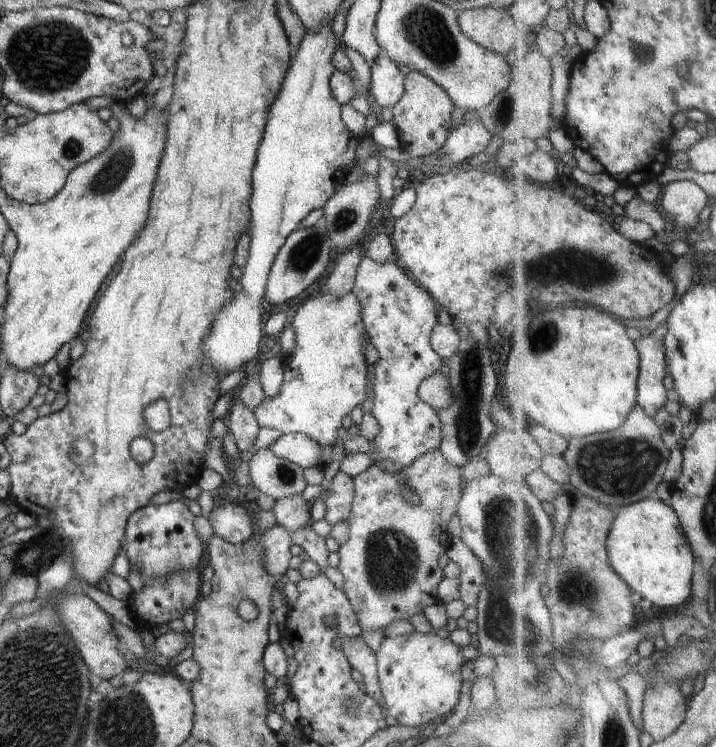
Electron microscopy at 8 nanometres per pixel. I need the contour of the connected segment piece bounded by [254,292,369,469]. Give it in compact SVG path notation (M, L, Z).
M327 293L308 298L296 311L290 313L289 320L296 335L296 346L290 357L283 363L283 383L278 393L271 399L264 399L254 411L260 427L273 428L282 434L302 433L321 446L321 460L318 468L324 469L331 462L337 430L342 426L342 418L350 415L356 406L361 405L366 396L368 384L368 363L364 354L363 343L367 332L363 325L361 306L352 293L340 298Z

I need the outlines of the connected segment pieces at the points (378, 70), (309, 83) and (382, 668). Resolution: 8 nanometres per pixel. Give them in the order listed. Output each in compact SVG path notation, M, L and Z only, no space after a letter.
M378 55L371 63L371 81L368 92L374 95L374 100L382 108L395 107L405 93L404 77L406 70L401 69L392 59Z
M332 22L323 23L319 31L306 32L298 47L296 54L292 56L284 82L276 102L272 104L268 124L264 130L264 138L258 148L258 162L254 166L254 182L252 182L252 198L250 198L250 210L252 210L252 228L250 228L251 243L247 263L242 268L242 278L239 285L240 292L235 292L233 299L226 303L213 320L208 336L203 340L203 351L207 363L217 373L227 375L240 367L241 364L252 360L261 351L262 328L264 316L262 300L267 289L267 278L276 253L285 243L286 237L300 228L302 220L316 208L323 208L328 199L335 193L336 184L340 184L345 174L354 169L357 164L355 150L359 145L354 136L340 118L341 104L334 98L329 87L329 78L334 74L335 66L332 62L336 47L336 38L331 30Z
M414 631L410 636L384 637L376 654L377 677L385 704L384 713L398 720L399 724L410 728L428 725L442 716L451 714L459 702L460 686L462 686L460 669L465 662L460 649L450 641L450 638L443 639L436 632L422 634Z

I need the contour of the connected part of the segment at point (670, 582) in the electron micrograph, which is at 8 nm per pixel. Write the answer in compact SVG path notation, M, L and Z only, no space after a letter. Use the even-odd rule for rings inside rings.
M654 496L630 506L621 507L615 518L607 547L611 552L612 566L616 572L620 576L624 576L624 580L634 588L634 592L640 592L642 597L650 600L654 610L682 606L692 598L694 568L696 568L698 558L683 526L683 520L672 505L668 505Z

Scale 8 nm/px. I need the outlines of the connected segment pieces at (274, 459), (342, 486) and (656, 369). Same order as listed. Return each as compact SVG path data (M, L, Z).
M269 448L258 449L248 464L251 484L276 501L287 496L302 495L307 486L303 468L276 456Z
M343 472L333 478L330 490L332 494L324 502L326 505L325 519L334 526L351 516L351 504L354 496L353 478Z
M652 332L638 340L642 358L642 374L639 384L639 404L654 418L660 409L666 408L668 388L664 384L668 372L667 346L664 339Z

